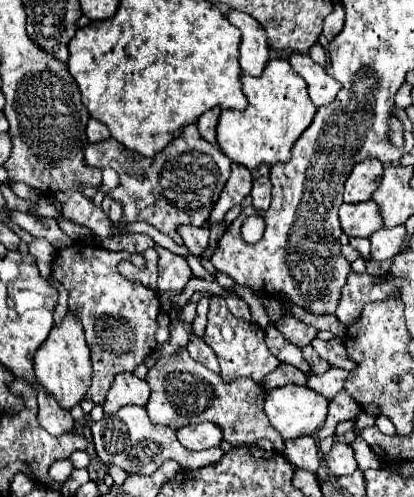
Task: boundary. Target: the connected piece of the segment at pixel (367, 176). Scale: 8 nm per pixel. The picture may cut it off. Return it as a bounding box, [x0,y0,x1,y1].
[343,160,383,204]

